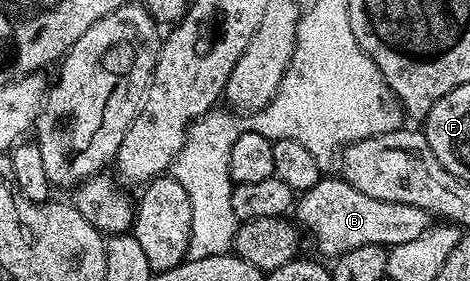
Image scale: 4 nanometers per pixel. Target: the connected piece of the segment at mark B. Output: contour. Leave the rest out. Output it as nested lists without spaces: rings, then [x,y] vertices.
[[[324,176],[316,186],[304,192],[297,201],[294,214],[298,216],[297,223],[312,238],[320,252],[318,254],[329,258],[336,258],[368,244],[380,244],[386,248],[406,244],[420,238],[432,226],[430,212],[410,203],[368,198],[338,176]]]

